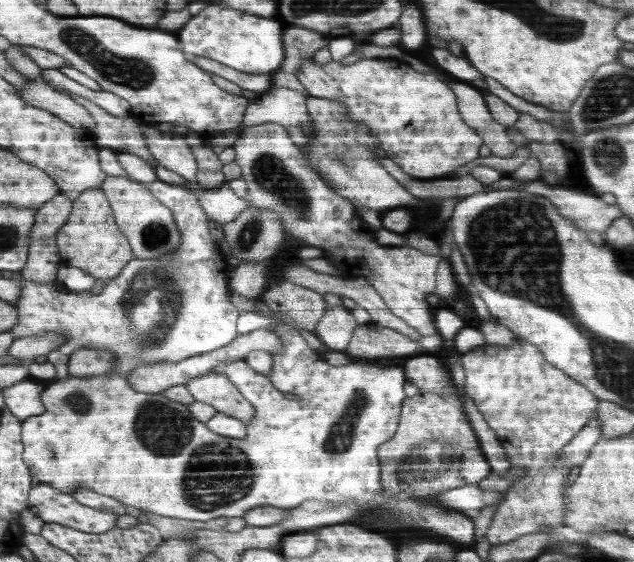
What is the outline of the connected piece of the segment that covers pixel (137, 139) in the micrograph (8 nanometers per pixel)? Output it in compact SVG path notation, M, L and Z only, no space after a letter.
M71 96L71 98L75 98L93 117L96 127L92 134L97 148L113 149L115 152L119 150L119 154L121 152L137 154L139 158L143 158L149 166L153 166L155 169L160 165L149 151L147 144L145 144L143 132L137 128L139 122L135 122L131 118L131 114L121 118L121 116L109 114L97 104L93 104L85 98L77 96Z

